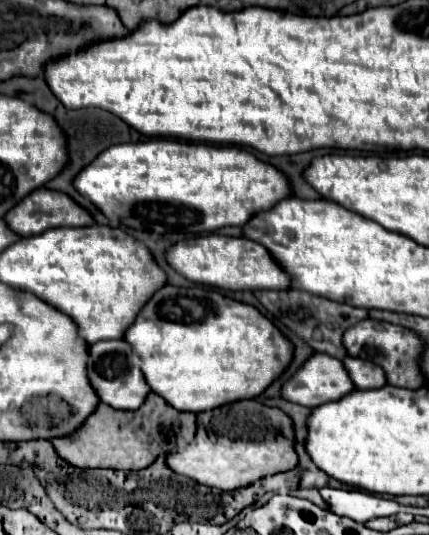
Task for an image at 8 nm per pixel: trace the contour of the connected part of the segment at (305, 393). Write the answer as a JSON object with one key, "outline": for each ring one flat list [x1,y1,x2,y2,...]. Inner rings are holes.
{"outline":[[313,353,281,387,281,397,305,405,309,409,341,399,341,395,347,395,347,391,353,391,353,383,343,367,341,361,335,357]]}

